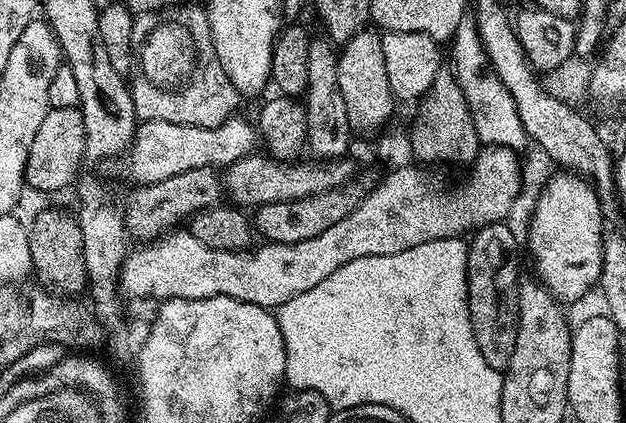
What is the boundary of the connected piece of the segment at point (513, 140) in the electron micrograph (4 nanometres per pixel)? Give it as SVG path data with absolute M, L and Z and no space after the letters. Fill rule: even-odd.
M465 20L458 26L458 32L454 35L450 43L450 49L452 49L451 69L455 73L462 92L470 99L471 105L476 108L479 108L479 106L496 106L498 113L509 114L511 117L499 126L496 122L487 122L480 115L480 112L473 113L474 128L478 132L481 145L502 146L509 147L511 150L517 152L523 151L522 148L526 144L529 145L530 139L523 126L517 106L512 102L510 92L504 87L500 77L486 72L484 42L480 38L480 31L476 29L475 21ZM484 68L486 74L484 74Z

